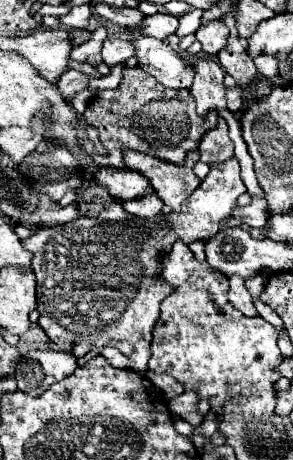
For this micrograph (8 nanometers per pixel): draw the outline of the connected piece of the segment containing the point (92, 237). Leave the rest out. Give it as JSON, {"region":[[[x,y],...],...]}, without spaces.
{"region":[[[230,157],[222,163],[210,165],[210,173],[190,197],[192,205],[186,207],[182,213],[168,215],[158,213],[156,217],[150,219],[138,217],[136,221],[128,221],[124,225],[100,225],[88,221],[86,217],[80,217],[72,223],[44,227],[36,231],[32,237],[22,239],[22,247],[32,253],[32,269],[38,283],[36,285],[40,311],[38,325],[44,329],[50,341],[54,341],[62,351],[82,357],[92,347],[102,349],[106,345],[112,345],[130,357],[134,369],[144,371],[150,357],[152,329],[160,315],[160,303],[172,291],[172,285],[156,281],[158,257],[166,253],[176,239],[182,239],[188,245],[192,241],[212,237],[220,229],[220,223],[226,217],[230,217],[242,193],[246,193],[246,187],[240,177],[240,163],[236,157]]]}

